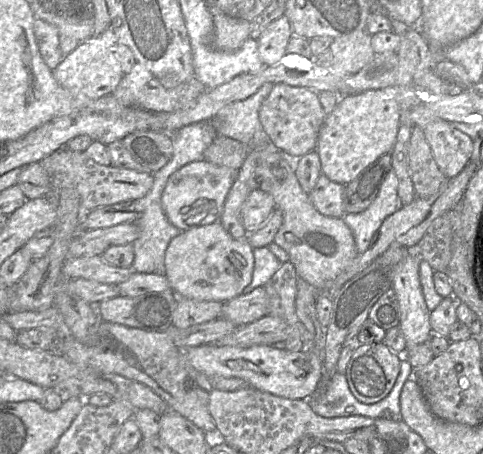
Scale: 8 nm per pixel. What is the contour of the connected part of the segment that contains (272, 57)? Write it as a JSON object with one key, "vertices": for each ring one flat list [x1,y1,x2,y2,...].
{"vertices":[[286,16,271,22,258,38,258,51,265,65,276,64,287,53,292,27]]}

